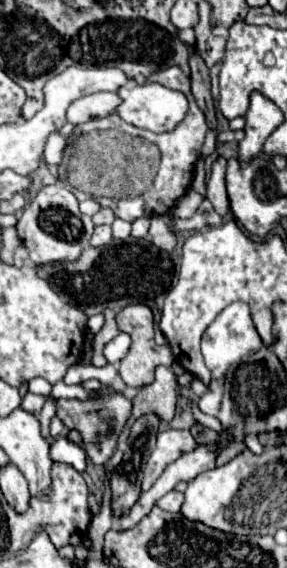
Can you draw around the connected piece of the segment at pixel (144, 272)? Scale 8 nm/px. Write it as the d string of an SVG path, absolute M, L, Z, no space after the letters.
M130 236L128 240L112 242L102 248L90 246L76 262L50 262L36 266L36 274L52 282L52 286L64 294L64 302L72 302L72 306L84 310L86 316L100 314L102 306L118 312L128 304L146 304L152 308L154 320L158 322L164 298L174 280L174 264L170 254L158 250L150 240Z

